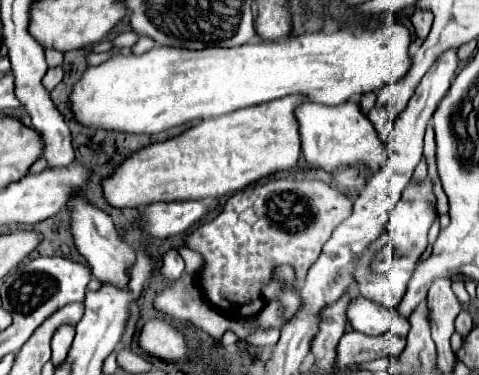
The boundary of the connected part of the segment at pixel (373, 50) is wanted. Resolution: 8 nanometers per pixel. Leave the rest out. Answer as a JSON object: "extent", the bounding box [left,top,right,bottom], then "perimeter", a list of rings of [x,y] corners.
{"extent":[71,23,411,135],"perimeter":[[[389,23],[379,29],[365,29],[361,33],[353,33],[349,29],[337,29],[333,33],[313,31],[281,41],[261,41],[255,45],[245,43],[231,49],[211,47],[201,51],[179,51],[177,47],[153,47],[143,55],[115,55],[97,67],[87,67],[83,77],[73,87],[71,109],[75,119],[85,125],[153,135],[189,121],[227,115],[237,109],[269,103],[293,93],[303,93],[315,103],[339,105],[347,99],[381,91],[385,85],[403,79],[411,69],[409,45],[409,29],[401,23]]]}

